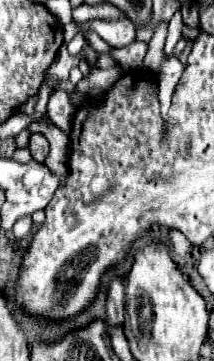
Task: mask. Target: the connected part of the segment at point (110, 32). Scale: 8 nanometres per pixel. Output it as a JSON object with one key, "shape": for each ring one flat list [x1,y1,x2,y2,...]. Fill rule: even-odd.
{"shape":[[119,19,119,21,87,21,87,23,77,23,79,27,87,27,95,31,107,45,111,47,125,47,135,41,135,27,129,19]]}

